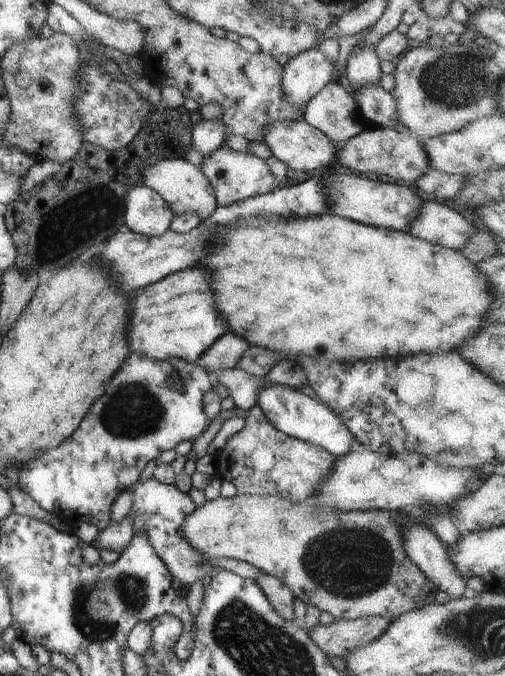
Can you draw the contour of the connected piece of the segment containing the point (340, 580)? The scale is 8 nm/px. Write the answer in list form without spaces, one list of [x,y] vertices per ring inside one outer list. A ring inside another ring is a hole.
[[[236,495],[231,499],[218,497],[213,501],[206,501],[203,505],[196,507],[188,516],[185,516],[181,526],[181,533],[185,539],[196,549],[205,560],[208,559],[234,559],[246,561],[257,566],[262,572],[279,578],[288,588],[292,589],[295,598],[299,598],[305,604],[312,604],[319,608],[321,612],[329,612],[335,620],[340,619],[357,619],[372,615],[388,617],[395,621],[404,613],[422,608],[427,604],[435,602],[434,598],[439,588],[415,565],[404,550],[403,536],[401,535],[401,526],[399,520],[402,513],[414,515],[421,523],[427,524],[428,516],[418,507],[403,508],[401,511],[383,511],[370,509],[369,511],[326,511],[318,507],[311,498],[305,499],[304,502],[292,504],[288,499],[283,499],[278,495]]]

